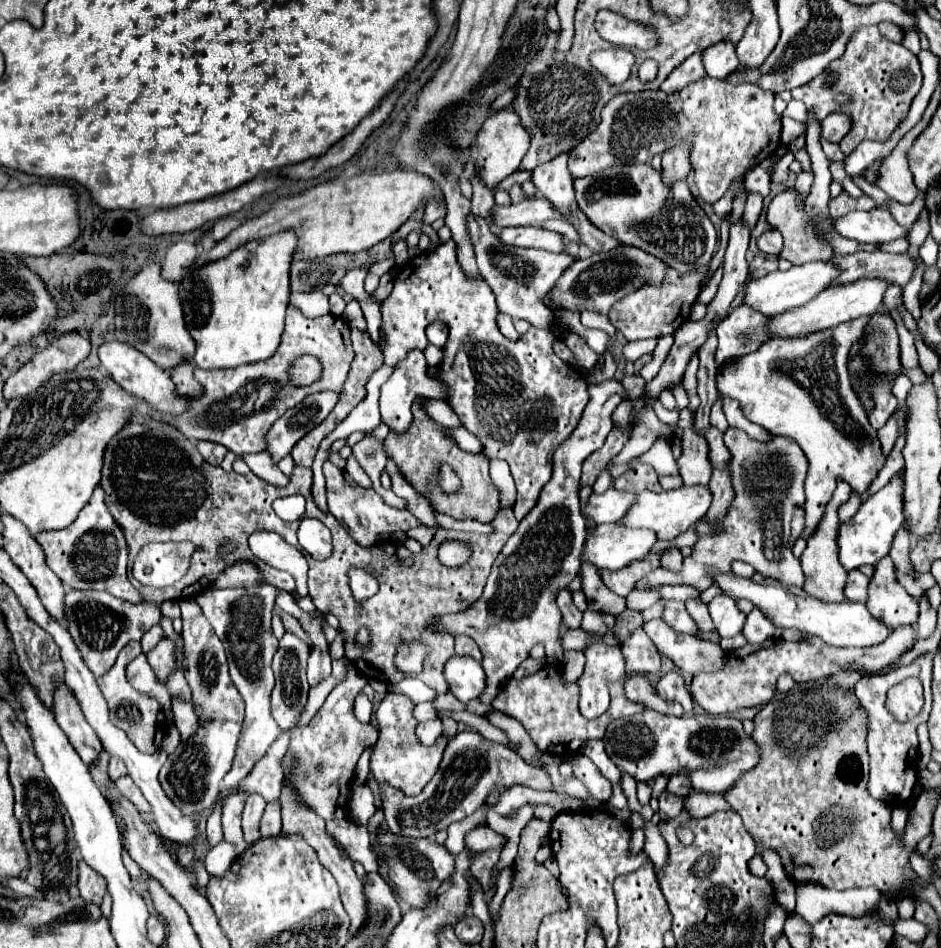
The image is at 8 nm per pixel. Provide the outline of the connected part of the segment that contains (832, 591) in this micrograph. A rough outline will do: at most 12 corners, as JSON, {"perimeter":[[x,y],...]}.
{"perimeter":[[839,481],[801,555],[803,591],[845,603],[845,571],[835,559],[837,507],[851,487]]}

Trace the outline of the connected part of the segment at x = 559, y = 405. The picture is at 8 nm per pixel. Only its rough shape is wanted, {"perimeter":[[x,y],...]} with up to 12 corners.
{"perimeter":[[455,243],[381,303],[384,364],[449,327],[437,381],[505,459],[521,521],[589,401],[549,329],[517,341]]}

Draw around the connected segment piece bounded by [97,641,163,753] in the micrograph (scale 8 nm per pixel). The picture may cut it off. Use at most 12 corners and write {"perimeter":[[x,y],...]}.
{"perimeter":[[127,643],[99,677],[111,721],[139,751],[161,749],[161,705],[135,691],[127,665],[141,655]]}

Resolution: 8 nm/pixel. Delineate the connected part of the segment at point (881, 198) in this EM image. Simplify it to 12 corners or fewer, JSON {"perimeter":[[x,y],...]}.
{"perimeter":[[861,176],[854,183],[876,203],[887,203],[887,195]]}

